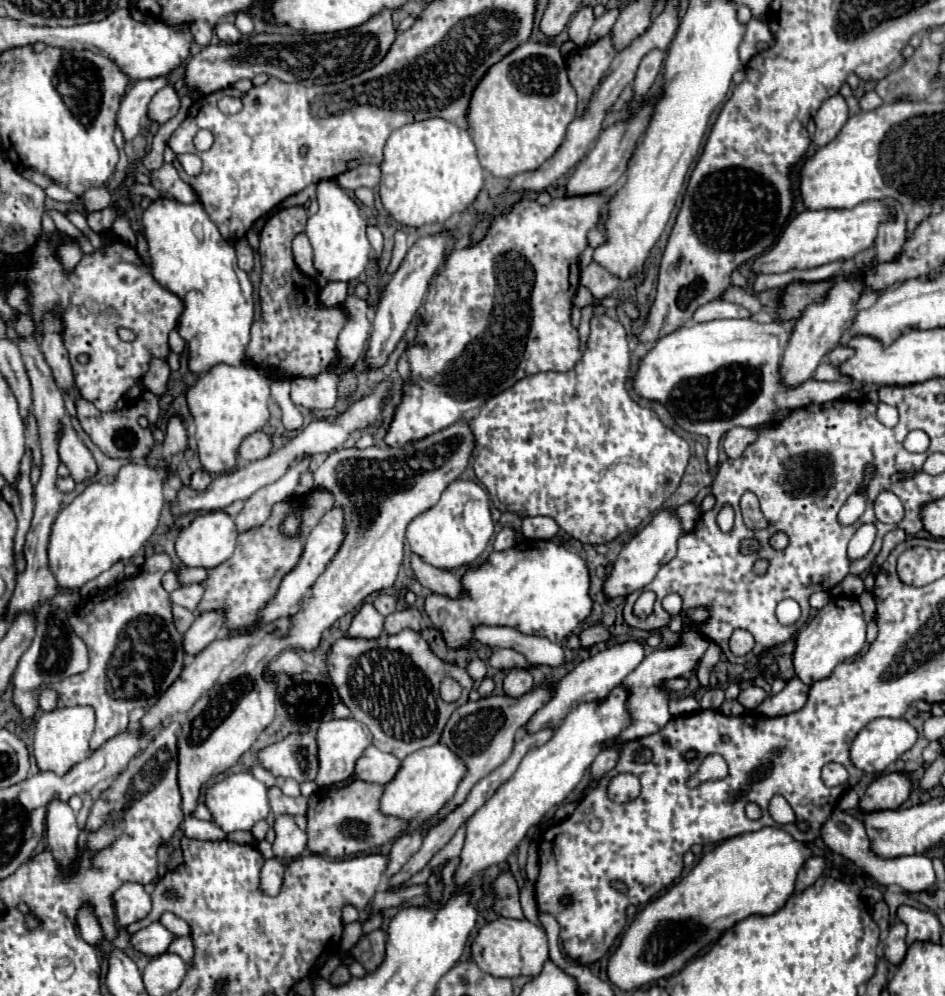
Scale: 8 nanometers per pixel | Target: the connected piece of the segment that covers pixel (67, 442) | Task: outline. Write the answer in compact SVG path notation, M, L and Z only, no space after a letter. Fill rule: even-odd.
M64 428L60 436L60 460L70 470L74 482L84 482L98 472L98 466L90 454L90 450L80 442L72 428Z

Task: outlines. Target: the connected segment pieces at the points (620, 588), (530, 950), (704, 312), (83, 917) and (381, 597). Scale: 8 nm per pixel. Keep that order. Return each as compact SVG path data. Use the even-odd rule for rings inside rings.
M670 510L658 512L654 516L654 520L648 526L644 526L618 554L618 558L612 566L612 572L604 580L604 586L602 586L604 596L608 600L614 600L618 596L626 598L628 594L642 590L646 584L650 584L654 580L654 576L658 574L660 566L670 562L676 556L676 540L680 538L680 534L682 534L682 526L680 526L680 520L674 516L674 512L670 512Z
M496 918L484 924L470 946L470 958L478 968L496 978L516 978L516 976L538 976L544 962L548 960L548 940L546 932L536 924L524 920Z
M712 300L704 306L700 306L694 312L694 322L708 322L716 318L750 318L750 312L738 304L724 302L724 300Z
M82 904L78 914L76 914L76 924L78 924L78 932L82 936L84 942L92 944L92 946L100 946L104 940L104 930L98 922L98 918L94 916L94 908L90 904Z
M378 594L372 604L374 604L374 608L376 608L382 616L388 616L388 614L392 614L394 608L396 608L396 598L390 596L390 594Z

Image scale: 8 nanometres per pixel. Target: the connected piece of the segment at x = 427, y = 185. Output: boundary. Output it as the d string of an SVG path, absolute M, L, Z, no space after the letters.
M428 118L394 130L386 142L380 168L382 204L406 228L444 224L452 214L474 204L484 188L484 170L476 158L472 138L464 128L442 118Z

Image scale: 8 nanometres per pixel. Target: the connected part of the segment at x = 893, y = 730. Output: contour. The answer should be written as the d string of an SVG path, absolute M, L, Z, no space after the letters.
M876 718L860 730L852 744L852 762L864 772L884 772L918 740L916 728L904 718Z

